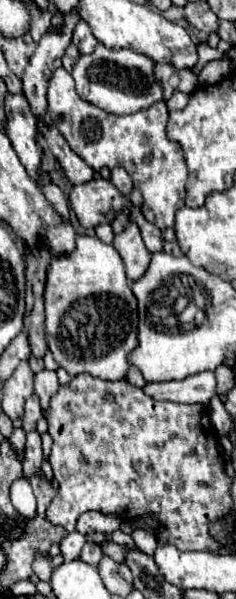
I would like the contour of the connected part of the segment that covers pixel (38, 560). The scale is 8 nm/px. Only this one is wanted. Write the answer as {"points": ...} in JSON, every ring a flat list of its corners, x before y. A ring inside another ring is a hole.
{"points":[[36,554,36,558,34,558,34,566,32,566,32,568,34,568,34,572,36,572,36,576,38,576,40,580,44,580,44,582,50,580,50,576,46,576,46,568,52,568,48,556,44,556,44,554]]}

